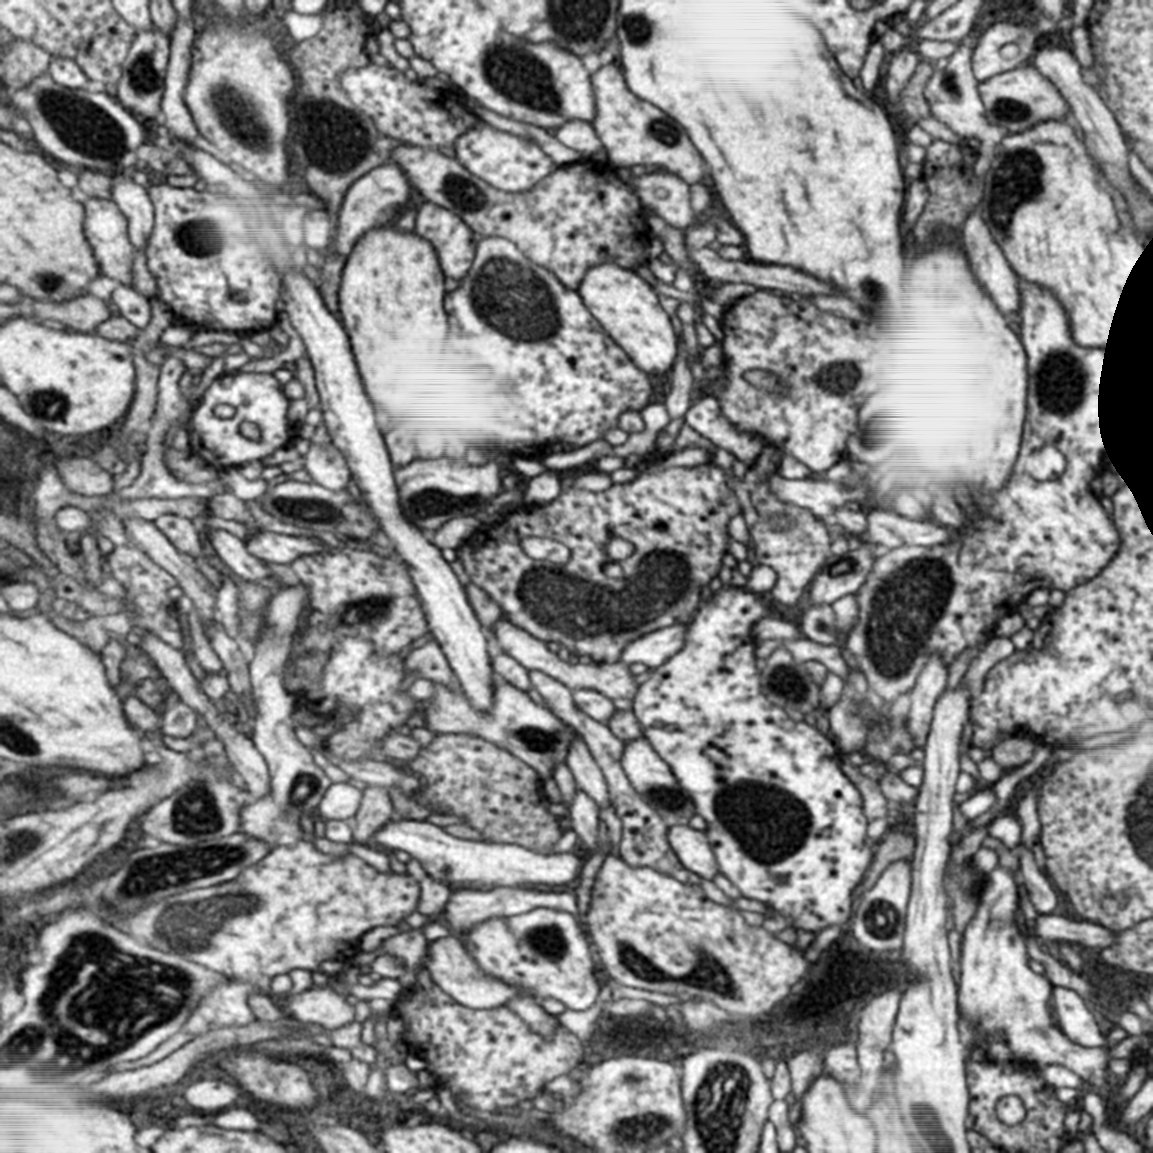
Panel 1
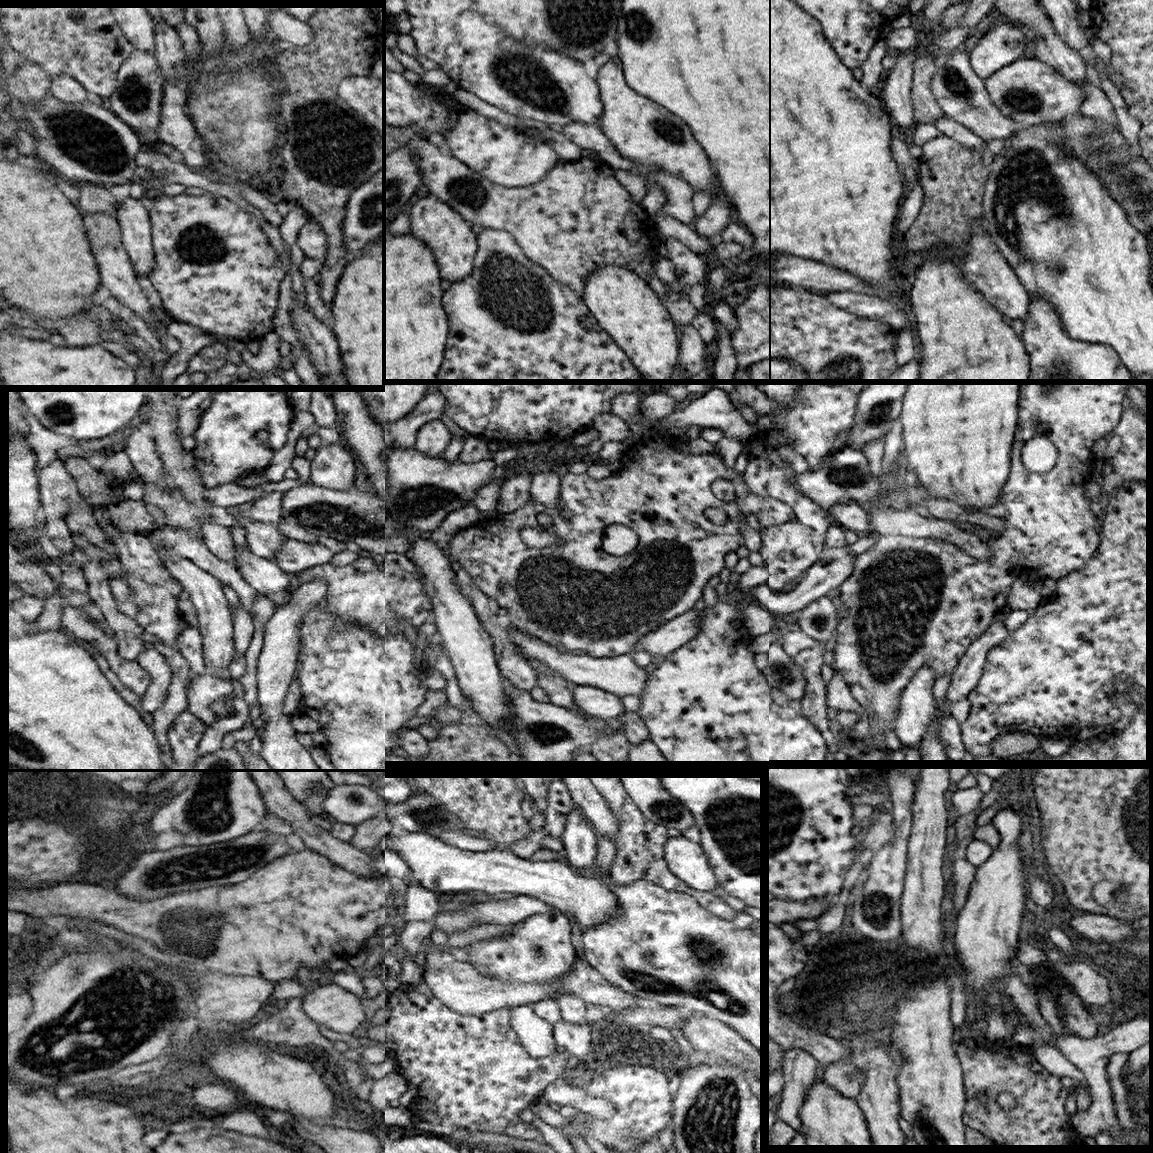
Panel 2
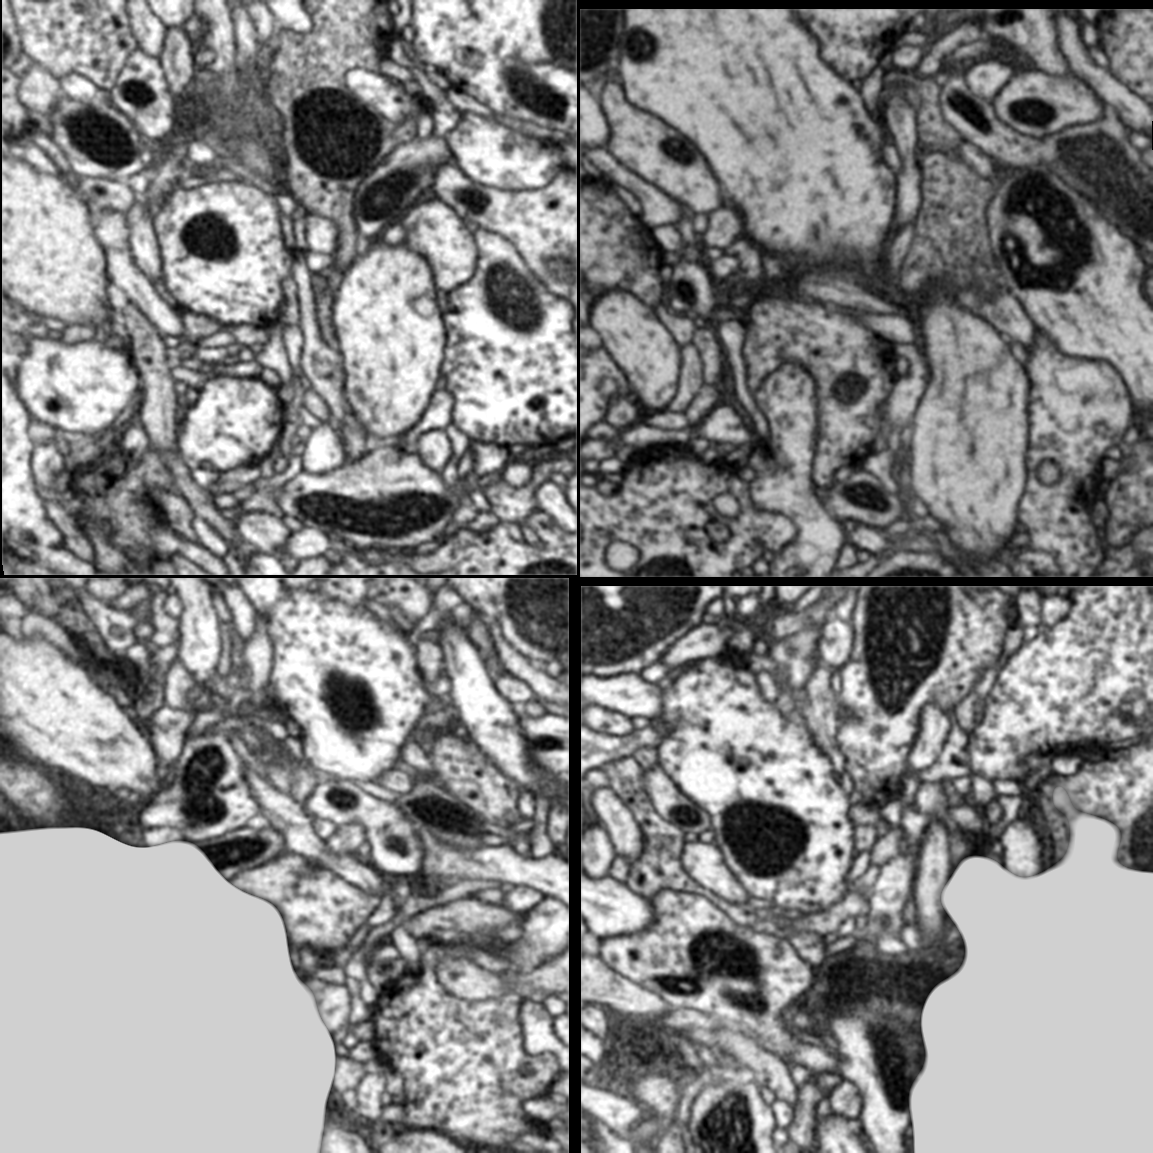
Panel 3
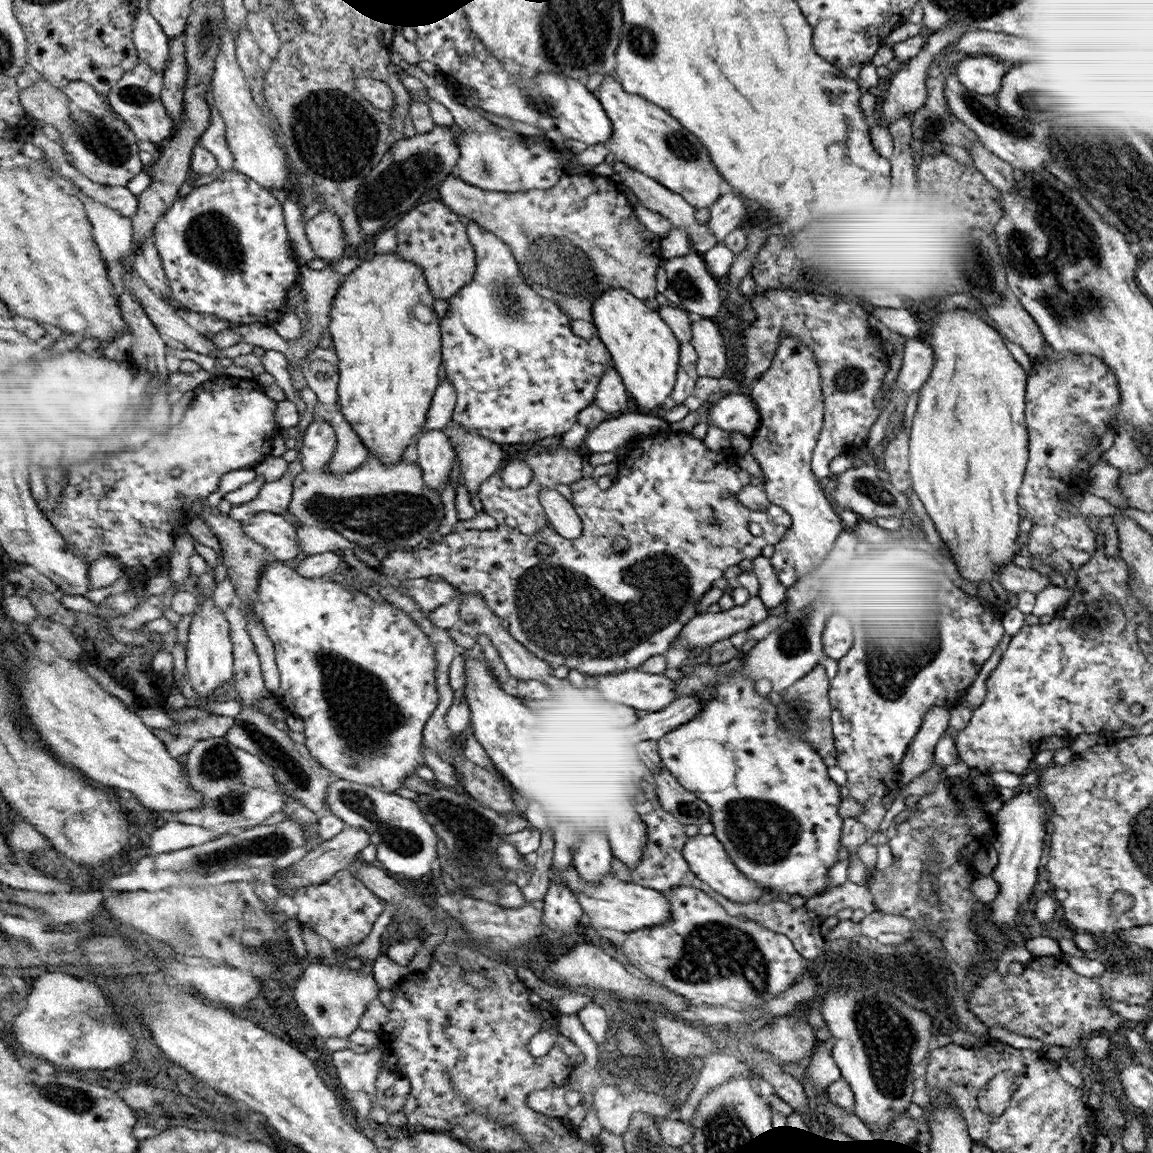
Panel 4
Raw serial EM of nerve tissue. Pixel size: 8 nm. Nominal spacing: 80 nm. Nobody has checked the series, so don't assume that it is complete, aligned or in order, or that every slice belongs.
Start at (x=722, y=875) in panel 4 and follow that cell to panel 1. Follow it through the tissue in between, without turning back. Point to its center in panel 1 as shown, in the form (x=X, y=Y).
(x=692, y=847)

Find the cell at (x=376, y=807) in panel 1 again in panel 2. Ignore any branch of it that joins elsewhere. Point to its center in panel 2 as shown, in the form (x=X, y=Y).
(x=367, y=835)

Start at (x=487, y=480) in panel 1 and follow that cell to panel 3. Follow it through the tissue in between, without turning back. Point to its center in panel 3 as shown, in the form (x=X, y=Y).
(x=391, y=498)

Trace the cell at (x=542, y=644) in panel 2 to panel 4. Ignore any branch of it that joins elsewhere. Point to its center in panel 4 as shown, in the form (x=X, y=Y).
(x=635, y=688)

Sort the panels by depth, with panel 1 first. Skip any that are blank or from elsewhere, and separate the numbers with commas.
1, 2, 3, 4

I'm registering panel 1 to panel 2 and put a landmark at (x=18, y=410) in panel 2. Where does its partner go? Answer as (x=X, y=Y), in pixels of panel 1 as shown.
(x=9, y=403)

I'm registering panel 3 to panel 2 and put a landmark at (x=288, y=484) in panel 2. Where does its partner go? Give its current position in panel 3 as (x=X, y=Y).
(x=280, y=475)

